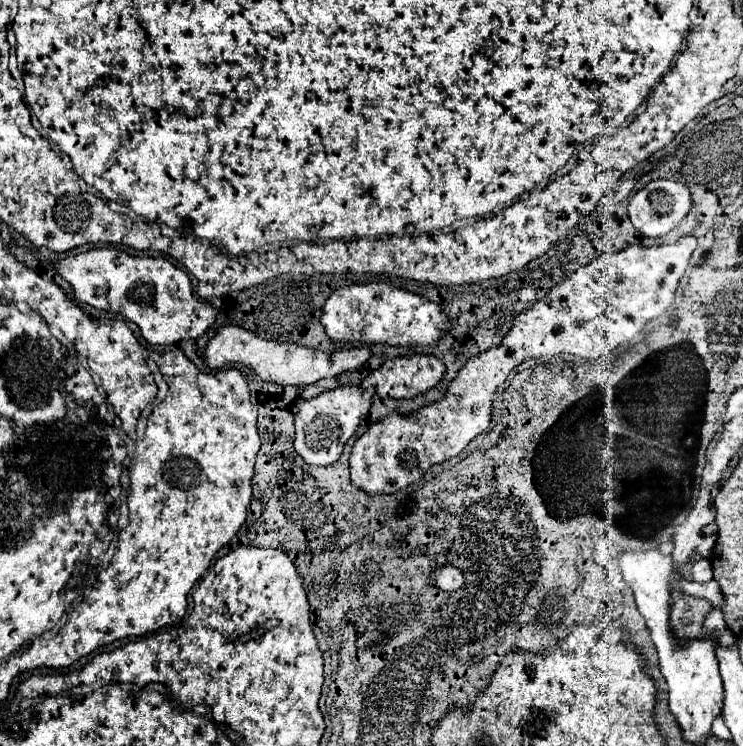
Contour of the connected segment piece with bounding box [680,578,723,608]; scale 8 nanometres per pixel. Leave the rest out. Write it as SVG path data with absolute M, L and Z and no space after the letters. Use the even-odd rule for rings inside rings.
M680 580L682 584L682 590L690 596L696 596L696 598L704 598L712 602L716 608L720 608L723 602L723 596L720 594L720 586L710 580L708 584L698 584L698 582L692 582L692 580Z

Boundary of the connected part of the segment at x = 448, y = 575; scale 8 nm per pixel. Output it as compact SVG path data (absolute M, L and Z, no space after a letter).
M456 566L436 568L436 570L430 574L430 580L432 580L438 588L442 588L442 590L446 590L446 592L456 592L456 590L460 590L460 588L466 584L460 568L456 568Z

